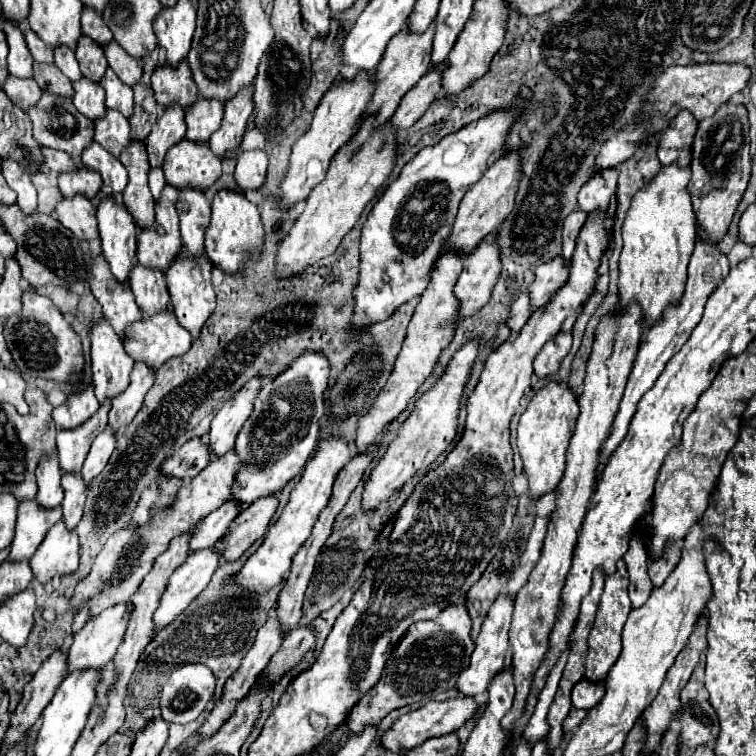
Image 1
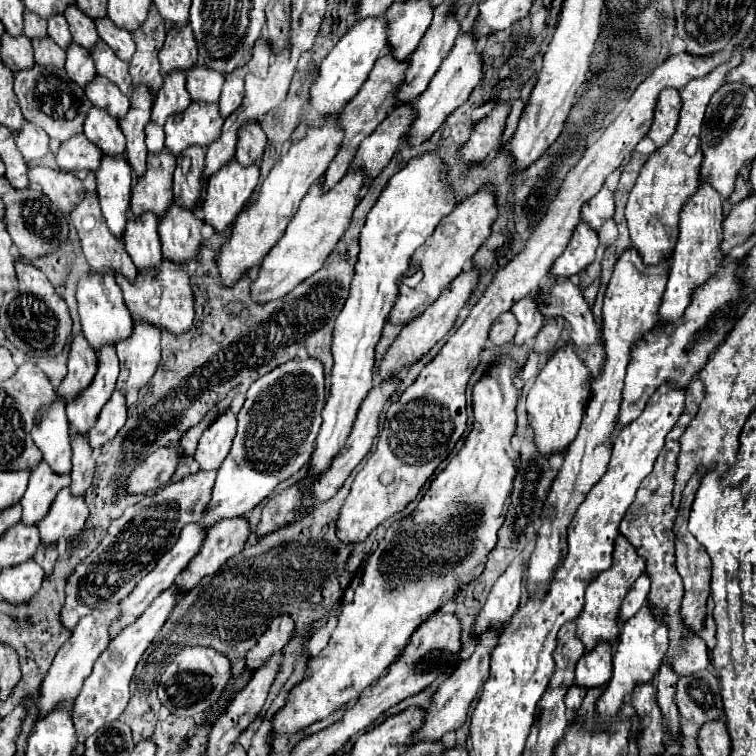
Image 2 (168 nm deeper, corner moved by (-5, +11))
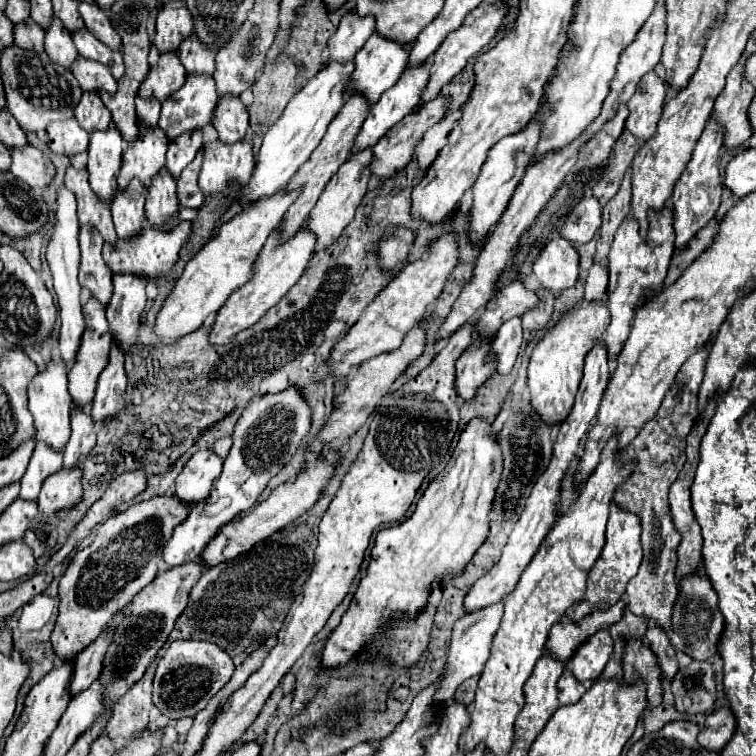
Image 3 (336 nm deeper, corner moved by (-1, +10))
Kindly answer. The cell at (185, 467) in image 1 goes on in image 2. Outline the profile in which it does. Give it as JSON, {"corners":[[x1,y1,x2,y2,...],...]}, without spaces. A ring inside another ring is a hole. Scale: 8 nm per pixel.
{"corners":[[159,448,151,456,145,458,129,476,127,480,127,492,131,494,147,494,149,490,157,490,165,486,177,466,185,460,187,456,177,450,177,448]]}

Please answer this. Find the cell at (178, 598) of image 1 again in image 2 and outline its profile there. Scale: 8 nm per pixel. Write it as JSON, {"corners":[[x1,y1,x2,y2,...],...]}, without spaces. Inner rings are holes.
{"corners":[[173,584,173,588,167,588,165,592,161,592,161,596,157,596,153,600,153,604,149,604,149,608,135,620,135,624,129,624,129,628,125,628,125,632,121,632,121,636,115,636,111,640,109,648,99,656,99,660,93,666,91,676,85,680,77,700,73,704,73,722,75,722,79,742,83,742,87,736,97,732,101,726,105,726,121,716,121,712,125,710,125,706,129,702,129,682,131,682,137,662,141,660,147,646,153,642,157,632,163,628,165,620,169,618,169,614,177,606,177,602,183,598,183,594,185,594,183,588,177,584]]}

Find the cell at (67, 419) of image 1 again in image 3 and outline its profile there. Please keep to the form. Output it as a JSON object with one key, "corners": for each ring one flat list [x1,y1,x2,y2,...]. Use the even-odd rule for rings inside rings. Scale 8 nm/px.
{"corners":[[59,187,57,191,57,209,55,209,55,225,51,233,51,241,47,245,45,255,49,269,53,273,53,287,57,293,57,305,59,305,59,317,61,317,61,333,59,333,59,345,61,345,61,359,67,365,75,363,77,347,81,343,81,333,85,329,85,317,81,311,81,285,77,281,79,273,79,221,77,221,77,203,69,189]]}

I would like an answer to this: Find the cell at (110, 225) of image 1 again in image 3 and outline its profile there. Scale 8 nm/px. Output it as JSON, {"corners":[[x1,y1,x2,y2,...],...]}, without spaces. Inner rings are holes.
{"corners":[[111,125,105,131,93,131,87,153,91,189,99,195,101,201,109,203,117,191,117,173,121,169,123,155,123,137,117,133,117,127]]}

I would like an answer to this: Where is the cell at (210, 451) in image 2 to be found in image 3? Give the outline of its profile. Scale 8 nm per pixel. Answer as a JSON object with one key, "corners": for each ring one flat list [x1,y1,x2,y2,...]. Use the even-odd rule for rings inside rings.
{"corners":[[209,449,197,451,175,479,175,497,185,503,199,503,209,497,213,481,221,475,223,461]]}

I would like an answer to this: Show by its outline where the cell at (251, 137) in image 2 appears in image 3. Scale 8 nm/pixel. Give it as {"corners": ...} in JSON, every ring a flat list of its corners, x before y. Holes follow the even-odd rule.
{"corners":[[219,97,217,113,213,113,213,127,223,143,235,143,245,137,249,127,247,107,239,97]]}

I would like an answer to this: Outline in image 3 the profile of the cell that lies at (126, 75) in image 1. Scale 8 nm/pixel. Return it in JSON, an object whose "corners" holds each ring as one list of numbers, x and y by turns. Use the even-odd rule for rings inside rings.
{"corners":[[79,3,79,13,81,13,83,21,85,21,85,27,101,43,105,43,109,49,121,51,121,37,109,25,109,19,107,19,107,15,105,15,103,9,99,9,95,3]]}

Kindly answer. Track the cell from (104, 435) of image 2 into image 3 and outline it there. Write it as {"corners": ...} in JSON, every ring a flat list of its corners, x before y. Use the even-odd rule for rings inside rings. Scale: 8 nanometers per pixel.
{"corners":[[111,339,111,351,109,351,109,363,101,371,101,379,97,381,95,397,93,397,93,419,95,423,101,423,105,419,115,417,115,413,123,411,123,395,127,387,127,377,123,369,123,351,119,347,119,341]]}

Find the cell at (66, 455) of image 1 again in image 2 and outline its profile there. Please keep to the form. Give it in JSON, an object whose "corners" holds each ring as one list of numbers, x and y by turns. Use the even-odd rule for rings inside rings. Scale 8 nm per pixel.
{"corners":[[113,346,101,348,97,352,99,368,91,382,91,386,81,392,81,396,67,404,67,418,69,418,69,432,71,436,87,436,89,428,97,422,97,412,109,402,109,396,115,390,115,380,119,374,119,358]]}

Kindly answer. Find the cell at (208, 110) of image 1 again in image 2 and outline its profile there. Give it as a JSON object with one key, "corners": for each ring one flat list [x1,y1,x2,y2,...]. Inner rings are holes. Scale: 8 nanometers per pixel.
{"corners":[[197,66,187,72,187,92,191,94,193,102,217,104,223,82,225,76,221,72,213,72,205,66]]}

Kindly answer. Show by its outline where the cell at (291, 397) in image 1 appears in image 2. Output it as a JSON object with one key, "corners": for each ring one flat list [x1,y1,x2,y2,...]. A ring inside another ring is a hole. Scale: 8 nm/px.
{"corners":[[317,358,289,360,269,374,257,378,237,414,237,436,229,456,217,470,213,496,199,524,209,528,223,518,247,514,263,498,267,498,279,482,299,472,313,452,313,442,321,428,323,406,325,372]]}

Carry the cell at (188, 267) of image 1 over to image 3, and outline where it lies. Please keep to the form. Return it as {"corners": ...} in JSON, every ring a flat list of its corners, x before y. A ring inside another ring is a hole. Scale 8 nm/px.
{"corners":[[161,169,153,183,147,187,147,201,145,201,145,215,153,229,161,229,167,217,179,211,179,201,175,195,175,181,169,177,167,169]]}

